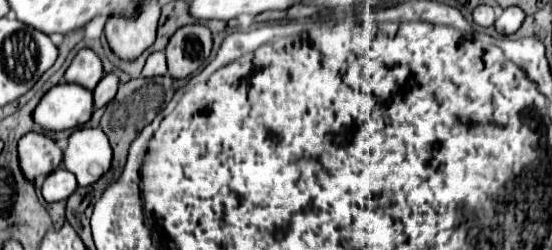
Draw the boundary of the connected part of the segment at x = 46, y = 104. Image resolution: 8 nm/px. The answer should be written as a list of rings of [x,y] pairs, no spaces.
[[[61,83],[43,95],[33,119],[49,131],[61,131],[85,125],[93,109],[93,93],[89,89],[75,83]]]

